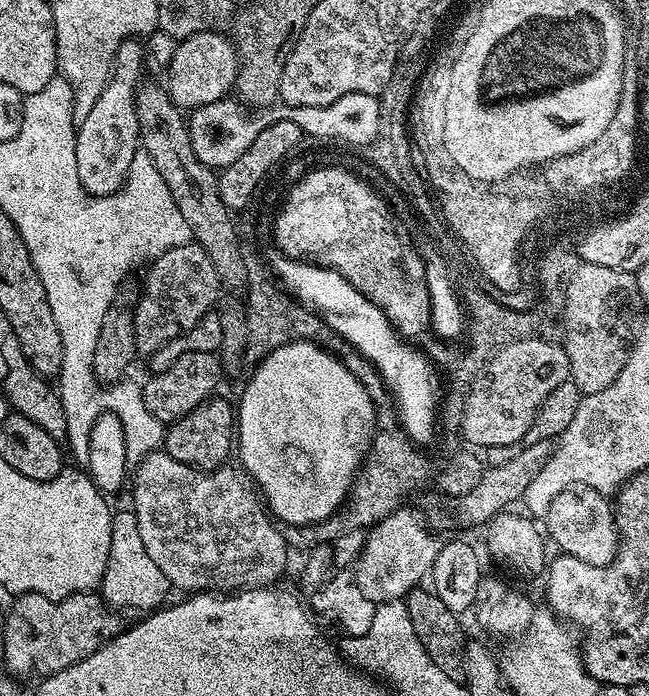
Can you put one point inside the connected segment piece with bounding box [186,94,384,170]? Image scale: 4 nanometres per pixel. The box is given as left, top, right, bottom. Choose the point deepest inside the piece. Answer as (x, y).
(220, 132)

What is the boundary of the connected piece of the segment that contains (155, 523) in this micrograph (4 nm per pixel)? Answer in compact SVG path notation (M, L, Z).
M157 450L151 452L149 456L145 456L140 461L136 472L136 489L132 492L132 504L138 522L138 532L142 534L142 546L146 546L146 554L150 554L150 558L154 558L158 570L162 570L162 574L166 574L169 585L180 588L189 588L187 591L192 594L235 594L241 590L249 588L266 588L275 585L281 578L277 576L279 572L281 576L285 572L281 570L280 564L289 567L290 564L290 545L286 539L285 533L278 527L277 521L274 519L271 511L266 507L265 501L262 499L261 493L254 487L253 481L247 472L239 467L227 468L221 466L211 470L203 468L195 468L187 460L179 460L177 456L172 456L167 450Z

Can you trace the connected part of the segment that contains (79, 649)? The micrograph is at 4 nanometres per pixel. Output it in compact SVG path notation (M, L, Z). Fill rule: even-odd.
M95 591L76 592L72 596L65 596L62 600L51 600L40 596L36 592L25 592L17 595L8 612L8 621L4 624L4 660L13 677L36 675L36 678L47 678L56 672L66 670L78 662L88 660L109 640L120 635L122 623L121 613L105 604Z

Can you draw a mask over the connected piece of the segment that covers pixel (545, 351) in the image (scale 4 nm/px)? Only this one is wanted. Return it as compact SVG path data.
M548 338L510 339L503 346L497 347L487 361L488 392L472 392L468 401L462 404L464 421L458 424L459 431L472 444L480 448L494 450L498 446L510 446L532 428L536 420L536 411L542 406L544 399L554 390L554 386L562 386L564 380L569 379L568 359L563 347L559 343L551 344Z

